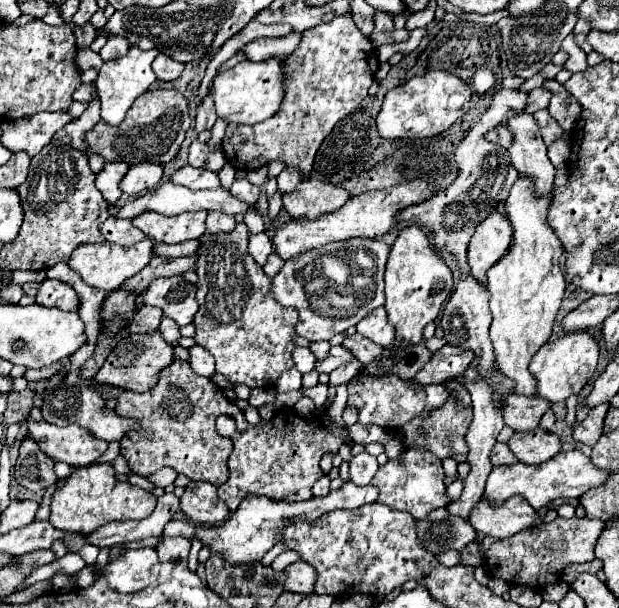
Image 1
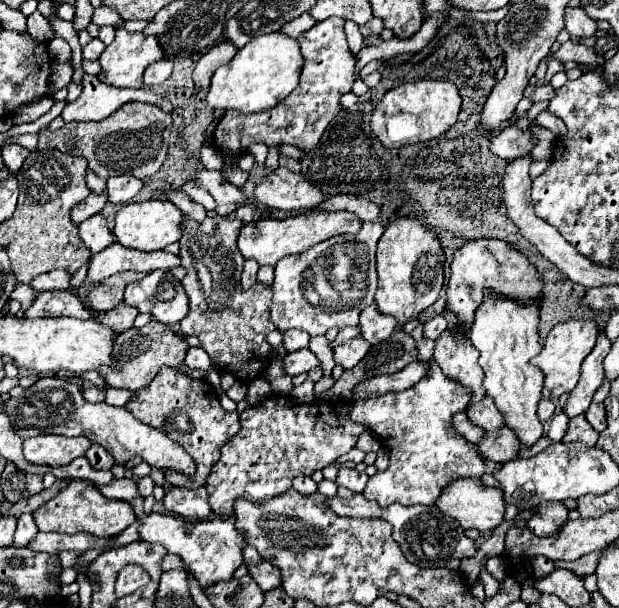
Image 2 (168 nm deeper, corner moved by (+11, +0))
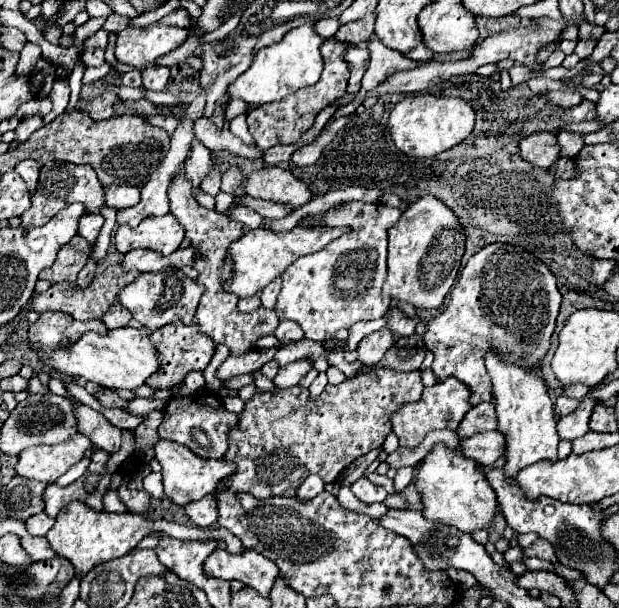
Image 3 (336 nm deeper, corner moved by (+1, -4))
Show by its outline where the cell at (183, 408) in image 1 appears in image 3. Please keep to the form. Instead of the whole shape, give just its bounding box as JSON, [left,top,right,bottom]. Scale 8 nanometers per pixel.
[158,388,238,458]

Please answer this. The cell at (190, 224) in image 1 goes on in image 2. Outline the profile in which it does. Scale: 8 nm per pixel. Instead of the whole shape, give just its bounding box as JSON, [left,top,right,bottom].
[114,200,184,250]

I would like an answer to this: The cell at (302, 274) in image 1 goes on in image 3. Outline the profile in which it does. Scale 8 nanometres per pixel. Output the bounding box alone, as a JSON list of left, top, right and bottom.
[276,202,400,342]

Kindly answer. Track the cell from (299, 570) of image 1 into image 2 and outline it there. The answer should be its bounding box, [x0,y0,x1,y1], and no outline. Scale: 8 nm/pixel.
[248,562,280,592]

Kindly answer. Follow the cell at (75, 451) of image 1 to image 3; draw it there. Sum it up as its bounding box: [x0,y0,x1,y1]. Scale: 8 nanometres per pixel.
[16,436,92,482]

